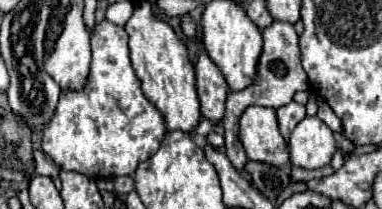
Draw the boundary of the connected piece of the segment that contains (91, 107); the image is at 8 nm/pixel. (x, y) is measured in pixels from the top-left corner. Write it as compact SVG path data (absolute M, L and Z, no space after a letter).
M102 20L92 30L92 66L82 90L64 90L60 94L58 108L44 128L42 152L52 158L62 170L82 172L92 180L98 178L118 178L132 176L140 162L148 160L160 146L166 132L166 122L162 112L146 98L142 92L142 82L138 80L130 56L128 56L128 34L122 26Z

